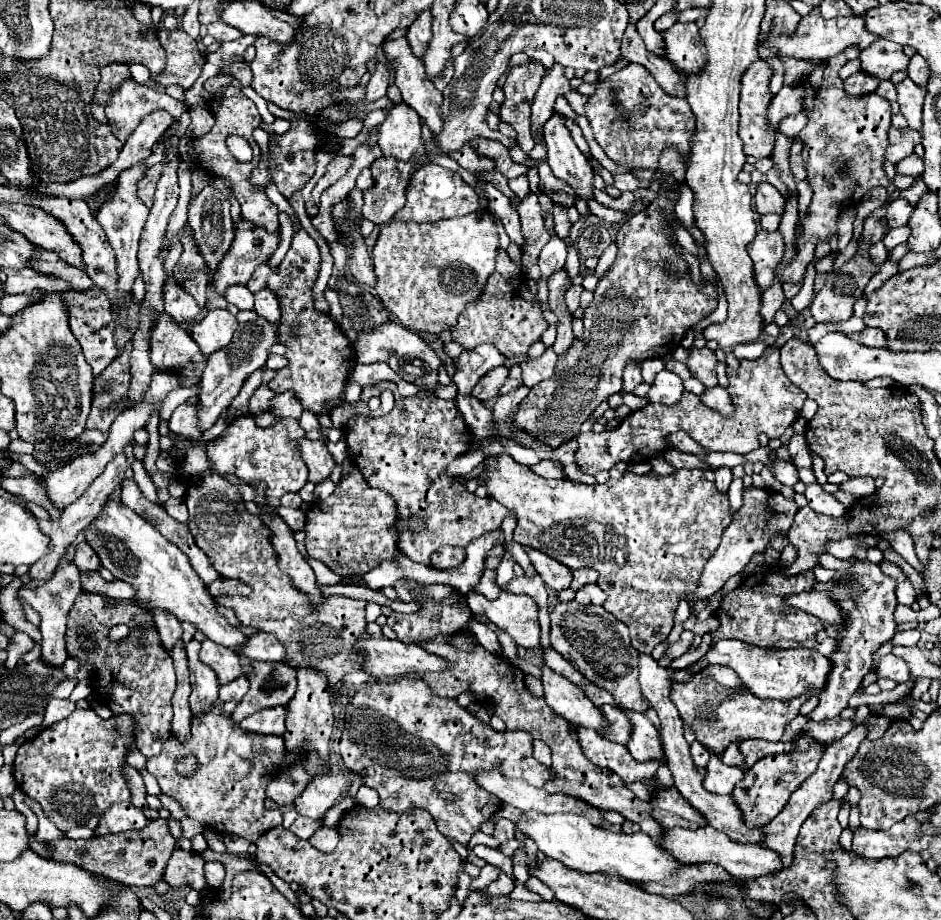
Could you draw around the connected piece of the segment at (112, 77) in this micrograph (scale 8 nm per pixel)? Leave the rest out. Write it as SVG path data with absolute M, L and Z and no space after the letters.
M111 63L105 69L101 69L101 81L97 83L97 89L95 89L95 95L93 95L93 117L101 125L107 123L103 109L105 109L105 103L109 101L109 97L111 97L111 91L115 87L119 87L129 77L131 77L129 65L123 65L123 63Z

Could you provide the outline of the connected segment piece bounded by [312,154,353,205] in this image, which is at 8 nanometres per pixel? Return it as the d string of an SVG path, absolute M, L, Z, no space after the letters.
M340 154L335 156L337 157L334 157L333 160L329 163L326 169L326 173L323 177L321 177L312 191L312 197L318 205L320 203L320 196L323 191L335 183L343 175L345 175L347 169L351 166L351 163L353 163L353 158L351 156Z

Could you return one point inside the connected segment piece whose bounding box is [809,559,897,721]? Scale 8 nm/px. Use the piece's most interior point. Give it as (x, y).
(868, 597)

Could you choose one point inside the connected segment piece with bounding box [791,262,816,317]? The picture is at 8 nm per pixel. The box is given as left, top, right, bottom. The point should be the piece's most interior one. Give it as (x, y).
(803, 299)

